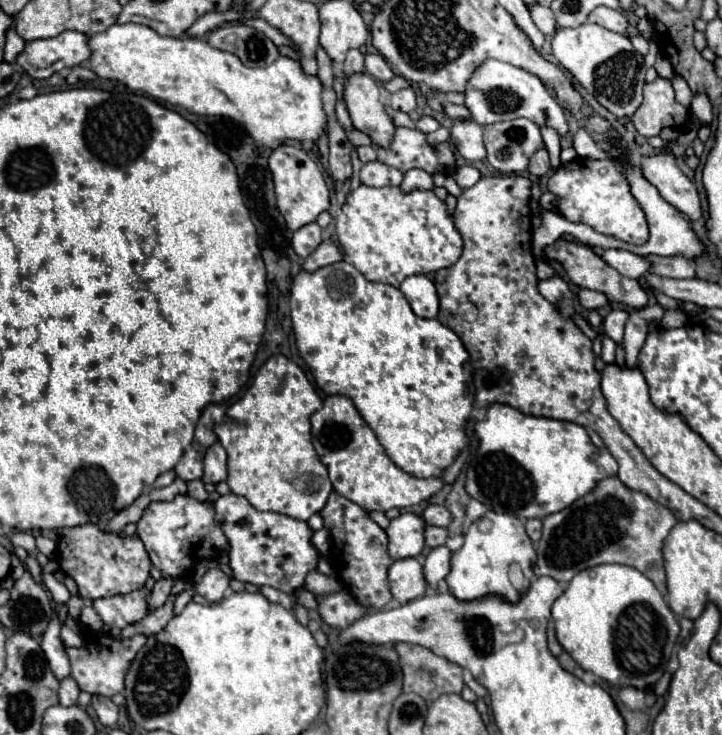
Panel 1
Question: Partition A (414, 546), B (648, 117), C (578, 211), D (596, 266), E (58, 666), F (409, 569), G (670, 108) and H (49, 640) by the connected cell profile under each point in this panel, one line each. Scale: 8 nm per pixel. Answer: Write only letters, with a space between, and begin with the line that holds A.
A
B G
C
D
E H
F

